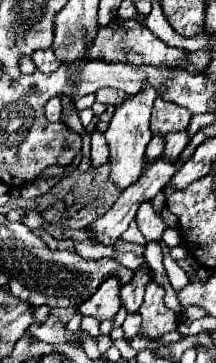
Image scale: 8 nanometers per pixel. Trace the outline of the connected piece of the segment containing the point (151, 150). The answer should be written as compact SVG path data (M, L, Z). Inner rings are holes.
M154 136L146 148L147 164L144 168L144 172L155 162L163 151L164 136Z

